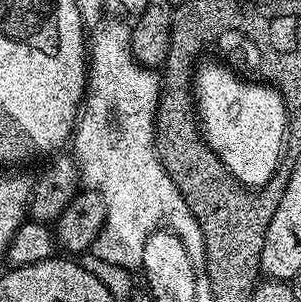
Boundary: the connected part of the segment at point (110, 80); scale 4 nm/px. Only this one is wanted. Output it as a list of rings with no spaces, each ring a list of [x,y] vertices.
[[[111,16],[100,19],[94,25],[95,37],[89,40],[89,75],[85,105],[80,113],[73,133],[73,159],[79,167],[79,179],[88,192],[95,192],[105,202],[105,226],[97,234],[90,255],[121,266],[128,270],[139,270],[145,258],[145,242],[160,230],[172,232],[185,240],[199,240],[201,226],[193,218],[193,210],[181,198],[181,190],[173,186],[173,178],[165,170],[155,145],[155,115],[158,112],[159,94],[163,90],[160,73],[147,68],[133,58],[131,49],[131,24]]]

